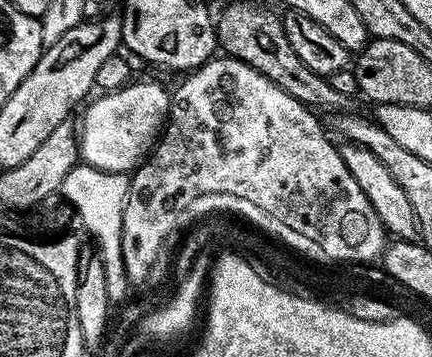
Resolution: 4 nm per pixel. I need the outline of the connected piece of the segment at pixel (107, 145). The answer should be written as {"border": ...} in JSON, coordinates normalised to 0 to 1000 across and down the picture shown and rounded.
{"border":[[[303,230],[289,241],[275,244],[271,258],[248,258],[229,266],[229,280],[218,280],[199,303],[199,317],[190,325],[190,359],[185,347],[185,437],[201,462],[215,471],[227,471],[236,482],[280,482],[280,485],[308,485],[313,473],[322,468],[340,445],[343,429],[356,415],[361,395],[370,381],[370,361],[377,356],[380,339],[394,319],[394,283],[398,277],[391,255],[382,258],[366,235],[317,235],[317,230]]]}

